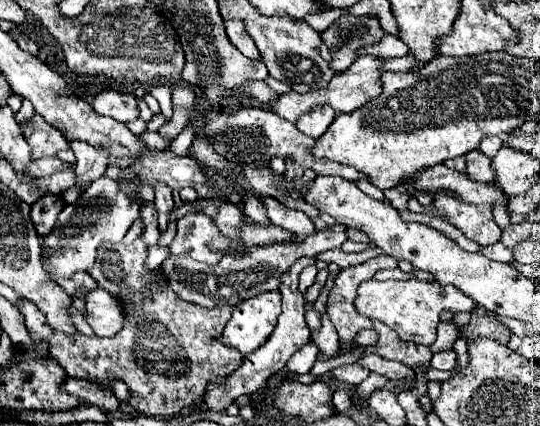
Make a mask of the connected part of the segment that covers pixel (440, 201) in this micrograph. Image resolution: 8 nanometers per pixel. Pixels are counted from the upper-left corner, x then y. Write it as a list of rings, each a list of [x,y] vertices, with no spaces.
[[[442,191],[442,195],[438,195],[438,199],[434,199],[432,205],[444,221],[458,227],[468,239],[472,239],[480,247],[500,241],[502,231],[496,225],[490,207],[468,207],[466,203],[458,201],[458,195],[446,195],[446,191]]]

